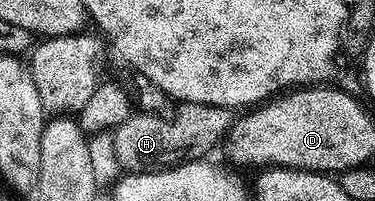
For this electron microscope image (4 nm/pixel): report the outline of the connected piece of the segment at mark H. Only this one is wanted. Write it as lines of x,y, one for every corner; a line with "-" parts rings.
182,102
176,108
173,122
157,114
133,112
112,131
115,156
122,171
152,172
204,159
216,146
218,149
224,143
225,135
235,121
234,111
228,106

